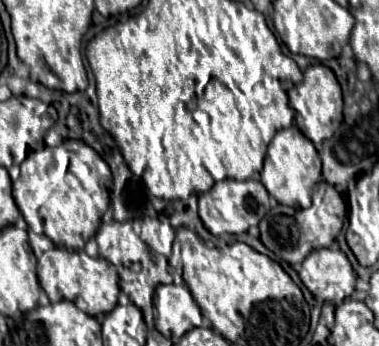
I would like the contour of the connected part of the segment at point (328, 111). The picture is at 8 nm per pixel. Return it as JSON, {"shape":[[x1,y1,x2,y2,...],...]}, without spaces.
{"shape":[[310,65,304,71,304,81,287,91,290,106,295,111,295,125,314,143,330,139,342,123,342,91,326,65]]}

